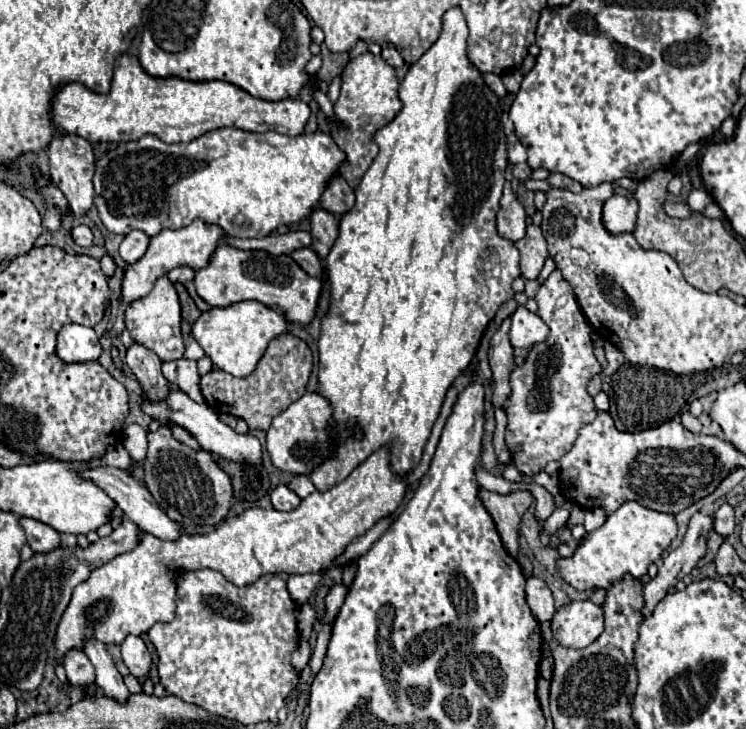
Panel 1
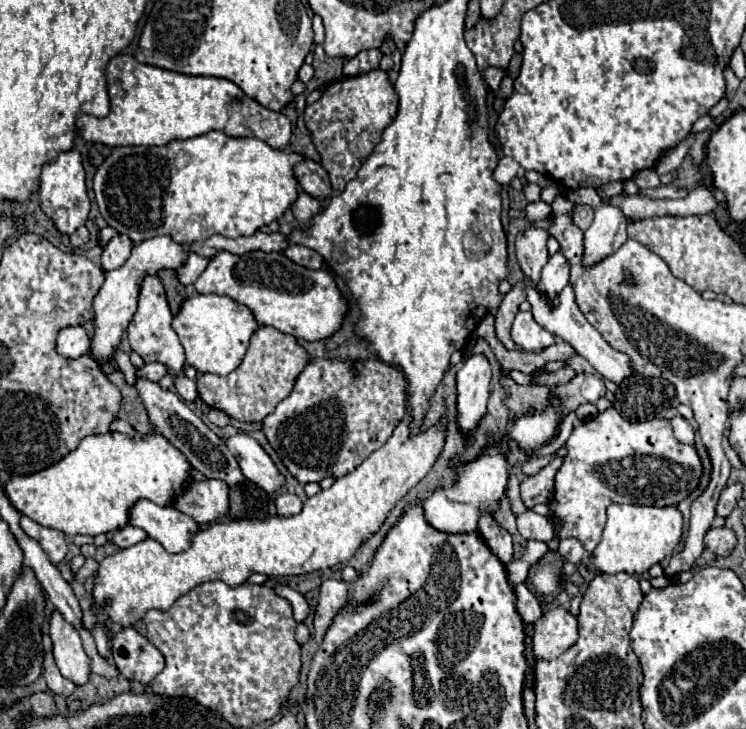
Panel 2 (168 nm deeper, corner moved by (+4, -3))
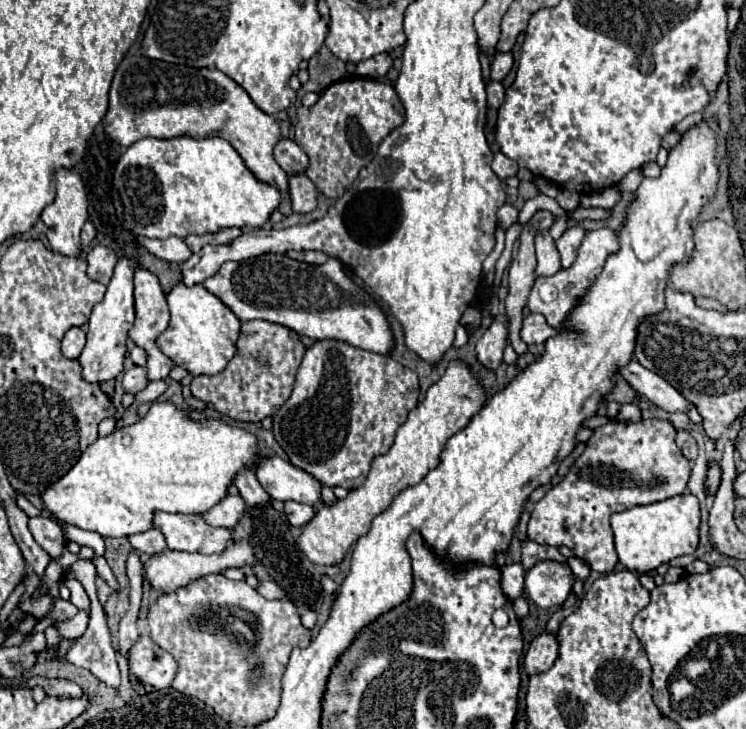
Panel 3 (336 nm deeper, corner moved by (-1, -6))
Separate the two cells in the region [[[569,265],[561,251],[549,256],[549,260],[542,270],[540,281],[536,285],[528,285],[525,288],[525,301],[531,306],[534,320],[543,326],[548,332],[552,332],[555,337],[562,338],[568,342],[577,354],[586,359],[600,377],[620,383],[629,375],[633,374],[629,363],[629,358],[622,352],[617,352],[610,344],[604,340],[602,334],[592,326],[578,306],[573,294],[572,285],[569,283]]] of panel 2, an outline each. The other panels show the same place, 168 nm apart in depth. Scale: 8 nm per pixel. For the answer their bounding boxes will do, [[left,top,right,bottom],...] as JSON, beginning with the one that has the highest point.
[[535,251,569,307],[525,283,633,383]]

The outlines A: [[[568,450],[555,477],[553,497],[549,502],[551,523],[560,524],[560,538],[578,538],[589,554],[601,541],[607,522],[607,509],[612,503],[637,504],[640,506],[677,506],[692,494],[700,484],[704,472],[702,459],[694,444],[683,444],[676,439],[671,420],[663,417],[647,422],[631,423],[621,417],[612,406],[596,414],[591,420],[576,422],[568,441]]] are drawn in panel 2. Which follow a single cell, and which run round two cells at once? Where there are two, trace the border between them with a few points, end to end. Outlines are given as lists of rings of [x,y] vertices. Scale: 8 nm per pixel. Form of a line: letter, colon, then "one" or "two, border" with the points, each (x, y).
A: one

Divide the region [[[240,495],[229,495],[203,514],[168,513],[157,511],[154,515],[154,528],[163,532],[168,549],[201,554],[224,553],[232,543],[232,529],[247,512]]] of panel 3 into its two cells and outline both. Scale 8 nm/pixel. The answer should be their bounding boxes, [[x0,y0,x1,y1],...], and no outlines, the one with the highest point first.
[[203,495,248,530],[154,511,232,554]]

